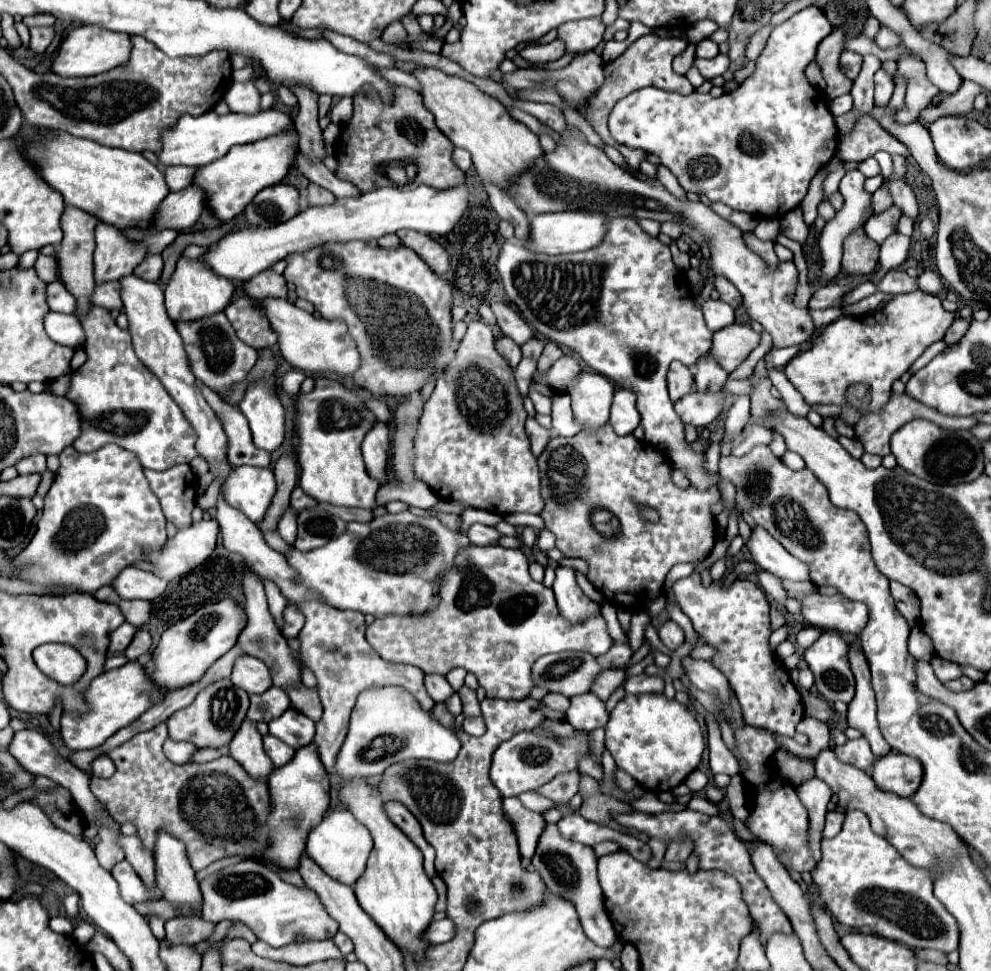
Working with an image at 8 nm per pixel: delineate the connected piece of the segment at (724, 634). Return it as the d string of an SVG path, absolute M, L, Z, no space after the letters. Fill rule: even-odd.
M694 572L688 578L678 580L672 586L672 592L676 604L692 620L694 630L704 636L708 644L718 648L712 662L730 680L730 686L742 704L744 722L782 736L794 736L796 724L804 718L804 706L788 670L770 652L770 604L764 590L750 580L734 580L730 586L724 586L722 582L704 586L700 574Z

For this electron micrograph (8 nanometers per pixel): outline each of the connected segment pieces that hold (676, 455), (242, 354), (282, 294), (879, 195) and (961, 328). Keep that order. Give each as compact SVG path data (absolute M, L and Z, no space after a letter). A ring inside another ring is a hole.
M614 218L608 224L606 240L592 250L548 256L530 252L522 244L506 242L500 250L496 268L508 298L518 306L520 316L538 332L538 336L576 352L592 370L634 392L638 396L636 406L642 416L644 438L650 444L664 444L672 468L682 470L694 488L718 490L720 476L708 472L704 468L704 454L694 452L686 442L684 424L674 412L666 388L666 372L674 360L692 366L712 348L712 330L706 328L702 310L694 308L686 274L674 266L670 248L658 238L648 236L632 218Z
M218 312L214 316L204 316L202 320L192 320L192 322L182 322L176 324L184 344L186 344L186 356L190 360L190 368L198 380L208 384L216 394L224 396L224 392L236 384L242 382L252 366L256 364L256 350L238 340L234 328L230 326L228 318L224 312Z
M264 270L264 272L256 274L252 280L248 280L246 282L246 294L248 292L256 300L266 298L266 296L276 296L276 298L286 298L288 296L288 288L286 288L284 276L274 274L272 270Z
M888 182L880 186L880 190L874 192L872 196L872 204L870 204L870 214L880 214L884 212L886 208L892 206L892 196L890 196L890 190L888 190Z
M956 318L956 322L950 326L950 330L946 332L946 336L944 336L944 340L946 340L946 344L956 344L966 332L968 332L968 328L970 328L970 322L972 320L964 320L964 318Z

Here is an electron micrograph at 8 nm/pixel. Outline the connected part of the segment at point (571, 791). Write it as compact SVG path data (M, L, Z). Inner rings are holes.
M578 771L568 772L568 774L558 774L552 782L544 784L536 792L550 798L554 802L554 808L566 814L576 814L578 808L570 806L570 798L575 796L579 791L580 773Z

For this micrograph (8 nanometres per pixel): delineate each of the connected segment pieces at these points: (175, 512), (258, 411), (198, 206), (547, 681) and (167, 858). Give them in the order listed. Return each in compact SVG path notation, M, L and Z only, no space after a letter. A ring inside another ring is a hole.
M178 464L164 472L144 470L152 492L158 496L162 512L176 528L192 524L198 478L188 464Z
M266 382L254 384L240 402L242 414L250 422L254 444L266 452L274 452L286 436L286 414L278 398L272 396Z
M192 184L180 192L170 192L166 200L160 204L158 218L154 220L154 226L150 226L150 230L192 228L204 208L206 208L206 192L198 188L198 184Z
M558 652L540 656L532 668L532 680L536 686L558 692L568 698L586 694L592 680L602 672L592 654L586 652Z
M160 830L156 834L154 860L156 880L164 892L164 898L174 906L198 908L202 904L202 892L196 880L196 872L188 862L186 846L178 838Z

